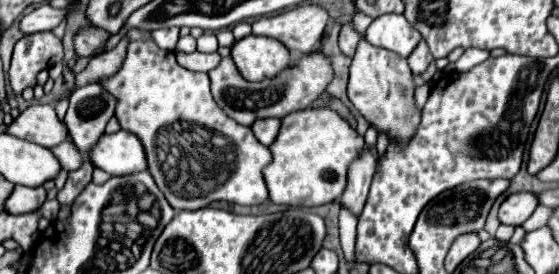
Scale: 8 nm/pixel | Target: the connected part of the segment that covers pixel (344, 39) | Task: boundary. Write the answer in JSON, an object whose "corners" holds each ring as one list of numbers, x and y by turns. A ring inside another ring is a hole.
{"corners":[[345,24,345,26,341,28,341,34,339,34,339,48,341,48,341,52,343,52,345,56,353,58,359,40,361,40,361,36,351,28,351,24]]}

